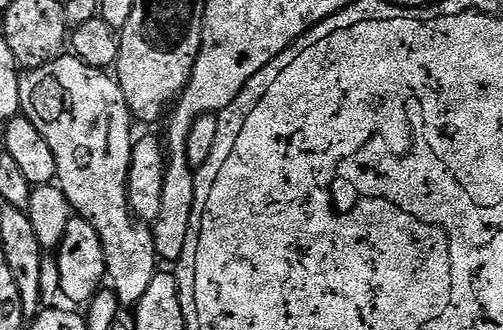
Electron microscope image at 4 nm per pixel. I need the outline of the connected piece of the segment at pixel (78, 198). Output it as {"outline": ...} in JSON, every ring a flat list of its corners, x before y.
{"outline":[[61,56,27,71,20,80,20,108,46,136,56,161,56,182,79,217,85,218,98,232,104,249,104,273,110,289,118,296,121,307,134,308,146,296,150,280,158,272,156,245,149,223,137,220,128,207,128,173,134,133,134,119,128,111,126,96,111,73,96,70,75,56]]}

